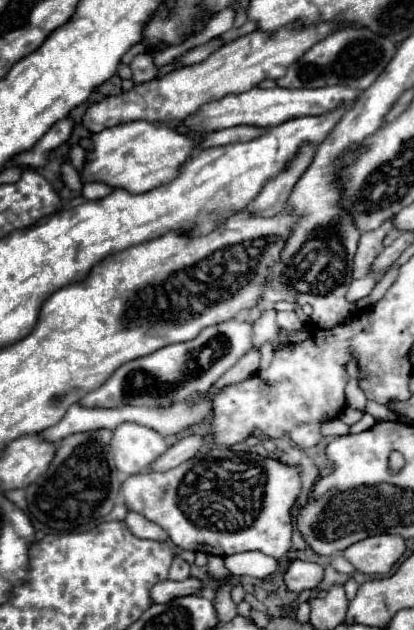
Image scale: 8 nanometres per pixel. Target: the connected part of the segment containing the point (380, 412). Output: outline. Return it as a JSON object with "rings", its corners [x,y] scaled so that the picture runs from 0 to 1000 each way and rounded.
{"rings":[[[889,638],[889,641],[884,641],[884,654],[889,654],[889,657],[899,657],[908,670],[961,667],[961,660],[957,660],[937,644],[923,644],[923,641],[908,641],[908,638]]]}

